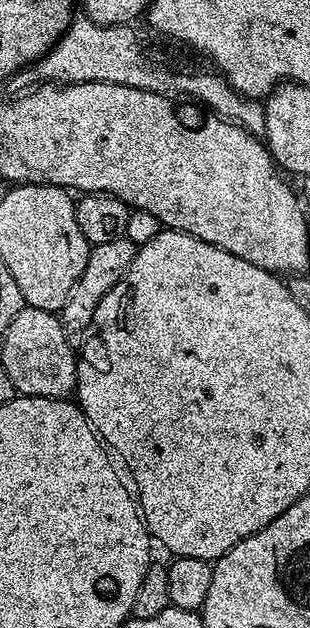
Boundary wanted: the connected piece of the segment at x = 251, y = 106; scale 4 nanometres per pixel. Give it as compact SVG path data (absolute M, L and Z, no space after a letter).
M88 18L74 19L69 25L69 29L61 35L60 40L53 45L46 56L42 56L35 65L37 71L37 80L41 82L56 82L58 84L82 84L98 80L99 82L111 82L112 84L122 84L132 88L142 88L148 92L157 92L163 97L174 98L173 96L194 96L201 104L209 107L208 111L214 116L220 116L222 120L229 120L240 128L246 128L247 131L254 134L261 134L265 131L265 109L254 97L241 96L231 85L229 85L224 76L216 71L197 72L194 76L188 76L185 72L168 72L165 68L149 68L145 61L145 56L141 53L141 44L137 41L137 36L133 33L132 27L123 24L96 24L94 20Z

